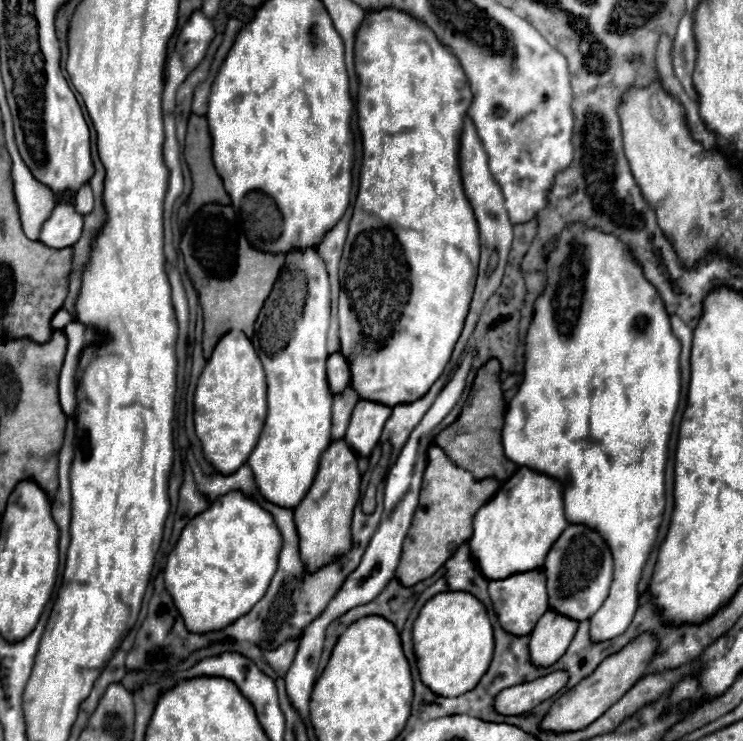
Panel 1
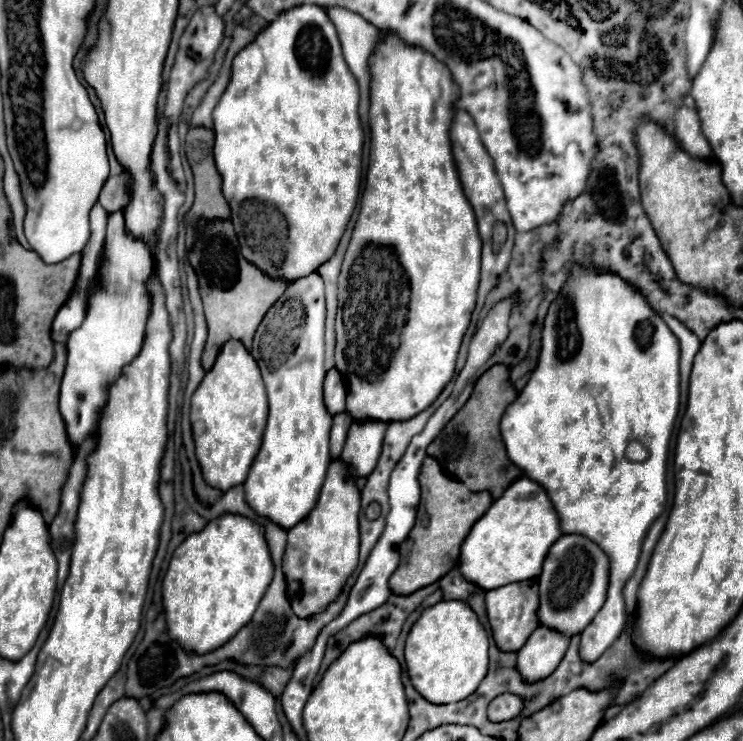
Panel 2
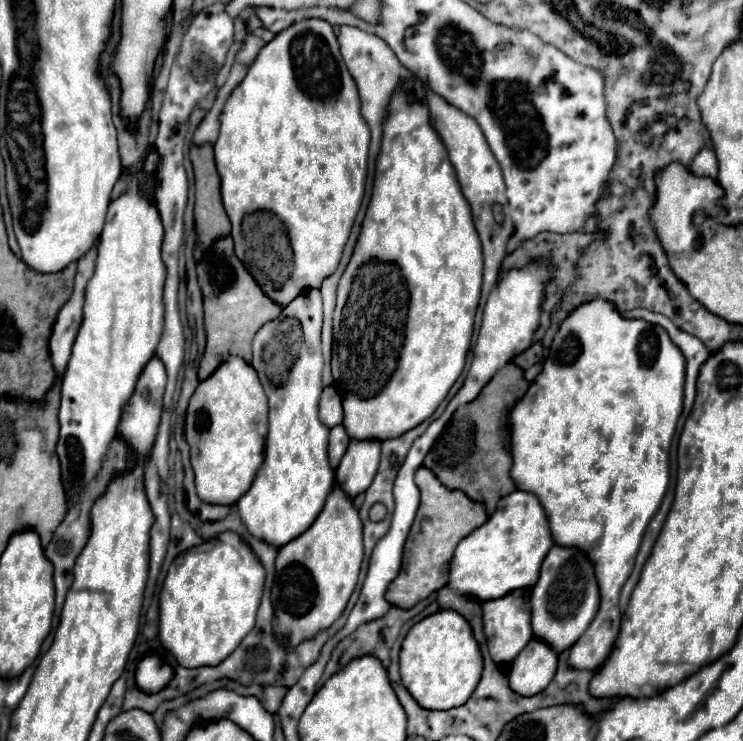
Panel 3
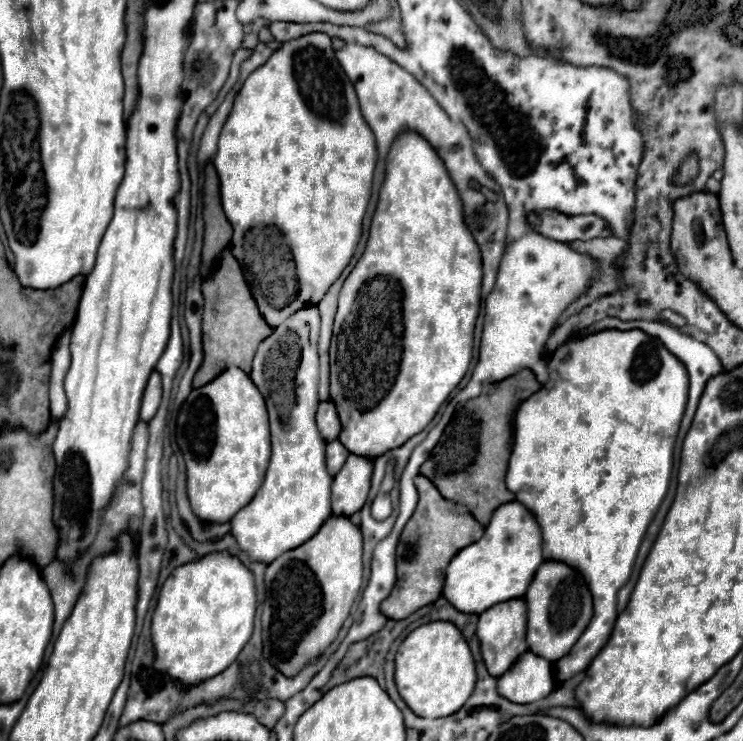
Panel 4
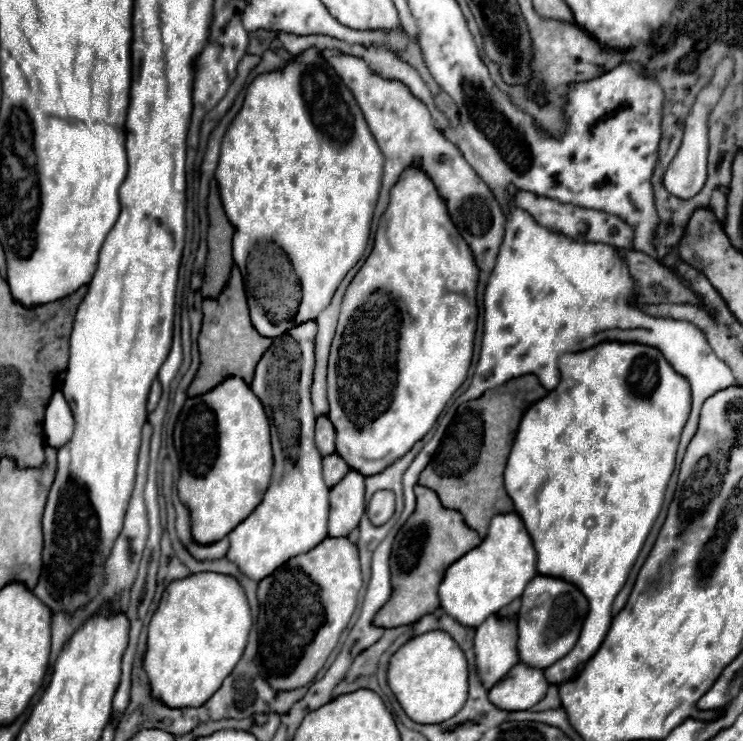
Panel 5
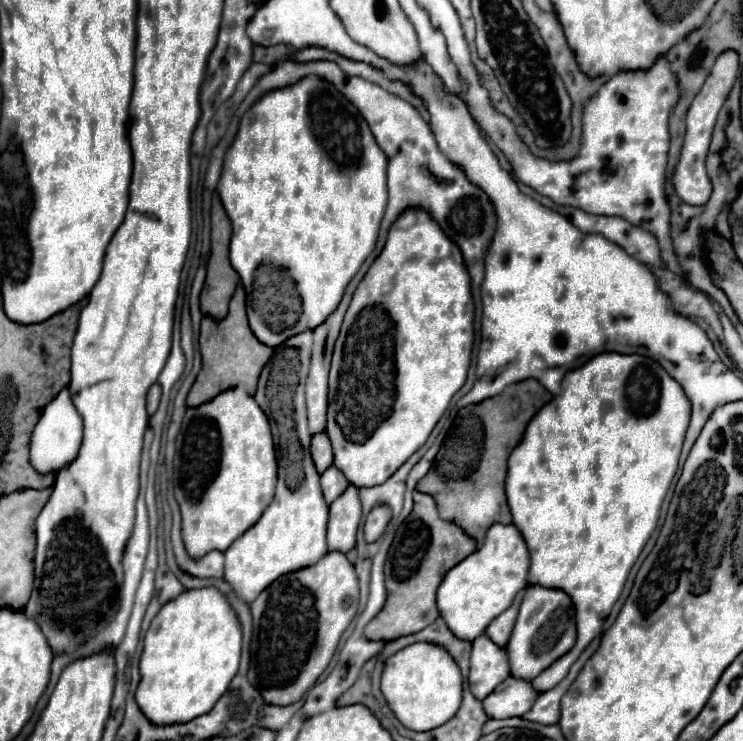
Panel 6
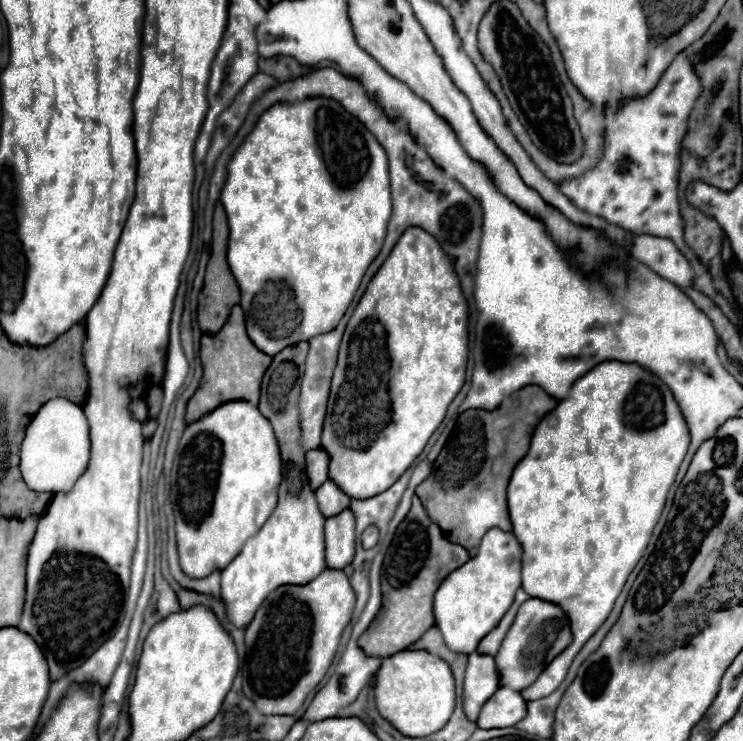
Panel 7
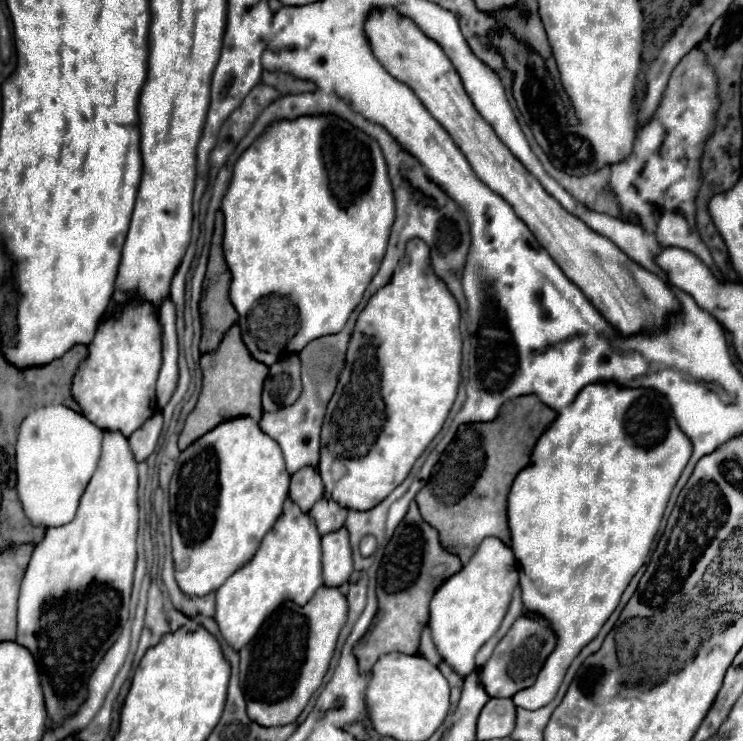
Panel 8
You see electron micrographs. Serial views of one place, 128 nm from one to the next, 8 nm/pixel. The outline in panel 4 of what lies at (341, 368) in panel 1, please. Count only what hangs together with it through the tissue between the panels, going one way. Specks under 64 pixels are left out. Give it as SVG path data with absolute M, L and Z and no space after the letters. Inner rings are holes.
M330 400L320 402L318 412L316 412L316 424L326 442L334 440L340 434L340 418L338 418L334 402L330 402Z

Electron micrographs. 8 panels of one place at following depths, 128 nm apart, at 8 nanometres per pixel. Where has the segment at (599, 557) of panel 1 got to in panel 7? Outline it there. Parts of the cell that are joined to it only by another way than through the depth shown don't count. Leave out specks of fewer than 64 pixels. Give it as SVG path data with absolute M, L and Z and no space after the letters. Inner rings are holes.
M528 598L516 618L514 624L510 626L496 658L496 666L500 672L500 686L510 686L514 690L524 690L530 686L538 674L562 652L566 646L572 642L572 632L570 632L570 622L566 612L562 612L560 606L540 600L540 598Z

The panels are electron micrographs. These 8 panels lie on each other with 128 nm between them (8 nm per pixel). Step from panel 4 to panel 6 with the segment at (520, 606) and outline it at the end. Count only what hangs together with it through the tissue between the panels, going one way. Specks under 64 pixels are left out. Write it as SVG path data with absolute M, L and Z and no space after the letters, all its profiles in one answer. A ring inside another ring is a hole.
M486 634L474 638L468 674L468 686L474 696L484 700L506 676L510 676L506 646L494 644Z

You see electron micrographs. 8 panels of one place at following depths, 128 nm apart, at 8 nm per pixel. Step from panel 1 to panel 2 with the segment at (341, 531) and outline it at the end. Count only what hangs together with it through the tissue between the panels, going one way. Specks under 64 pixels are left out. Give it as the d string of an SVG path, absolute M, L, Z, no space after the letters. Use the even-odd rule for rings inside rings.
M336 458L328 466L316 506L304 520L288 530L282 570L286 572L286 594L290 596L294 614L308 616L310 612L320 612L330 600L338 598L346 578L358 564L358 514L360 490L356 486L356 480L348 472L348 466L342 462L342 458Z

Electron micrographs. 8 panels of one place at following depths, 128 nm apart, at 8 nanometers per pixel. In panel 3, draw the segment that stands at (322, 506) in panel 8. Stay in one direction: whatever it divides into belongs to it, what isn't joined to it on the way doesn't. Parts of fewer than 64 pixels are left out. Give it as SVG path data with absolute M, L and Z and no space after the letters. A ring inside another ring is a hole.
M338 424L330 430L330 446L328 446L328 456L330 456L330 466L336 468L348 448L350 438L346 436L346 428L344 424Z

